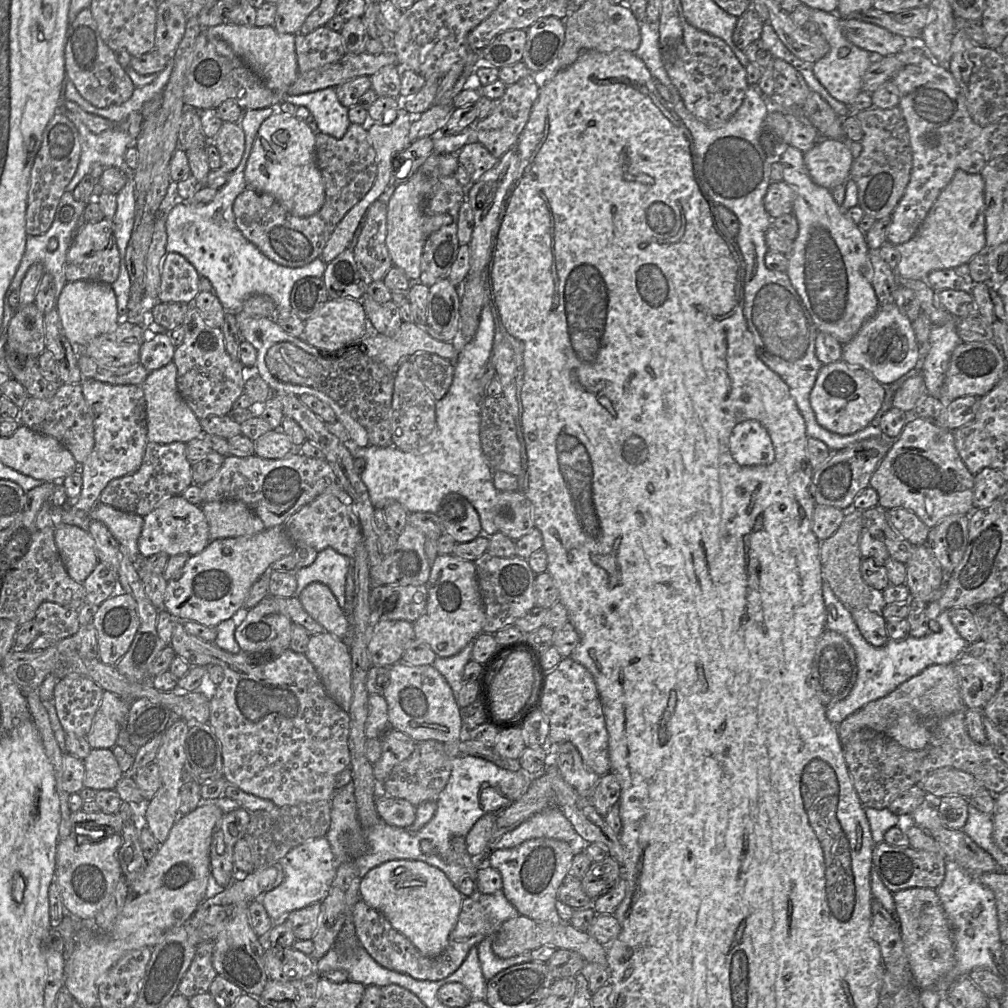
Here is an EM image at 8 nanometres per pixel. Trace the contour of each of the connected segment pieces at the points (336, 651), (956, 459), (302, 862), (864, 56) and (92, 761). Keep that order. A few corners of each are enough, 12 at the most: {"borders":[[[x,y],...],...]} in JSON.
{"borders":[[[329,632],[312,635],[306,657],[327,694],[347,713],[349,647]],[[909,417],[870,478],[930,529],[970,515],[952,431]],[[326,837],[278,861],[282,883],[256,899],[274,923],[322,902],[338,867]],[[836,13],[809,19],[830,46],[813,74],[849,105],[862,91],[870,53],[845,38]],[[91,749],[84,787],[114,790],[124,775],[112,749]]]}

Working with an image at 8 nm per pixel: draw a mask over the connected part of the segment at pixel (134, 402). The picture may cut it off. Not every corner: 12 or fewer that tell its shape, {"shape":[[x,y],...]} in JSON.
{"shape":[[82,379],[95,444],[61,524],[87,530],[106,485],[136,472],[147,438],[140,385]]}

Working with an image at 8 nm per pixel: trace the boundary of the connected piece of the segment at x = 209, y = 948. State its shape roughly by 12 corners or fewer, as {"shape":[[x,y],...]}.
{"shape":[[213,942],[197,945],[178,993],[191,997],[209,991],[218,975]]}

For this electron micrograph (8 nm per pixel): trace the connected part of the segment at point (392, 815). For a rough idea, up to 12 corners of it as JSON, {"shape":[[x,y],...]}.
{"shape":[[385,794],[376,798],[381,819],[406,828],[416,819],[416,806]]}

